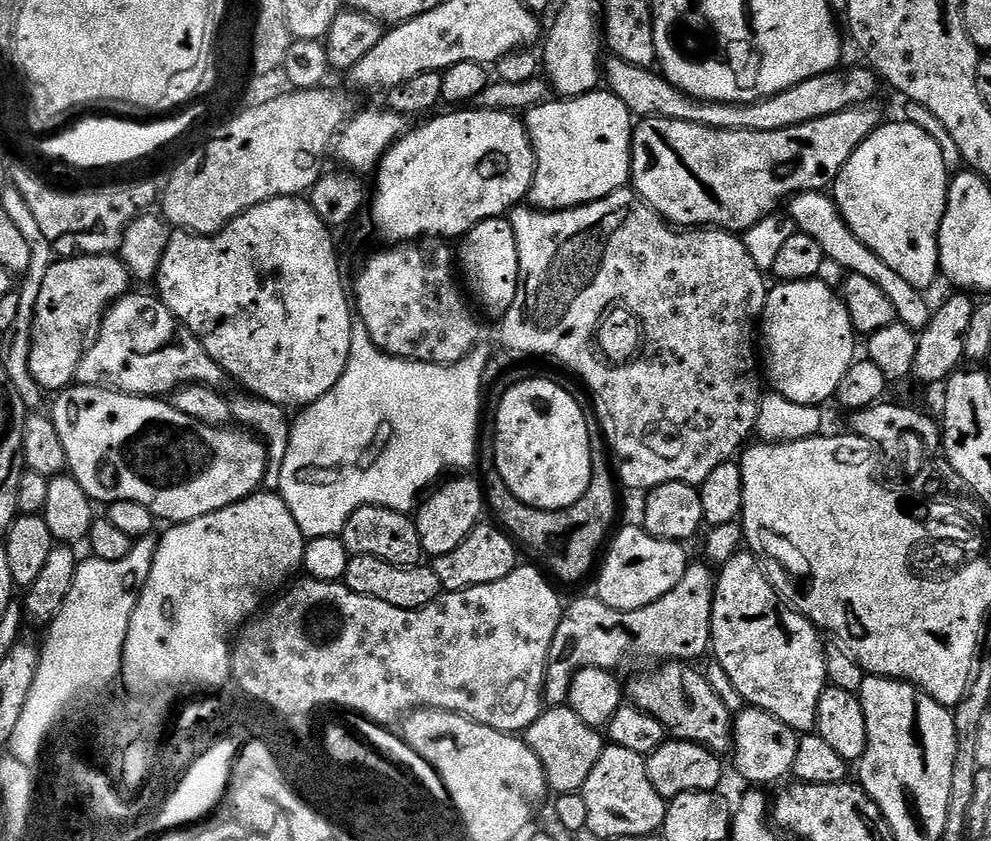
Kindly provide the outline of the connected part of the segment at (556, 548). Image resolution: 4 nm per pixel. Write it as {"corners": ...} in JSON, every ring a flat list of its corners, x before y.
{"corners":[[589,419,588,431,592,434,592,481,586,494,582,494,582,498,578,498,574,506,544,512,540,508,531,508,529,504,523,504,512,493,510,486,502,482,499,472,489,471,488,484,486,480,486,504,490,512,497,516,495,519,499,527,503,528,523,551,525,548,537,560,533,561,541,569,551,573,557,581,565,580,568,584,578,583,591,570,592,563,595,560,597,563,613,531,612,523,616,520,618,477,614,471,614,461,599,419]]}

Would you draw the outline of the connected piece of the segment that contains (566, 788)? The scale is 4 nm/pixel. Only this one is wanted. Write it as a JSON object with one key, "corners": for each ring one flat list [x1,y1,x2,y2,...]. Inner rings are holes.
{"corners":[[552,706,541,712,522,738,530,750,538,754,538,762,542,762,548,787,556,794,580,792,586,778,590,778,590,770,594,770,594,762,598,762,606,746,605,737,597,729,586,726,586,722,582,722,582,718,578,718,578,714,574,714,574,710,567,706]]}

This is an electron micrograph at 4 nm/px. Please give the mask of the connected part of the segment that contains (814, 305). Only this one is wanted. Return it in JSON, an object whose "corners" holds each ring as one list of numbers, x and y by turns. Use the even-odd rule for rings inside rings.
{"corners":[[819,278,810,280,800,280,796,282,780,282,773,285,767,296,766,306,764,307,763,314,761,316,760,334,762,337,762,344,766,346,766,358,768,360,768,372,766,368,766,378,770,380,770,388,782,397,787,398,788,401,798,402,799,405,820,406,822,402,829,400,835,395,838,386,842,382,842,378,845,377,846,370,856,359,856,339,858,334,853,326,852,319,849,316,848,308,845,306,843,299,839,296,839,293,826,283,822,283]]}

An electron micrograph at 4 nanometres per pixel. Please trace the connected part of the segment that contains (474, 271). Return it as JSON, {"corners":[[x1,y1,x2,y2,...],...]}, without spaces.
{"corners":[[476,224,468,231,468,235,459,241,458,268,462,273,463,283,474,300,476,295,475,303,477,305,480,303,490,315,496,316,495,318,502,318,510,310,514,298,521,291,522,273,520,255,516,249,516,236,511,227,492,227,496,226]]}

